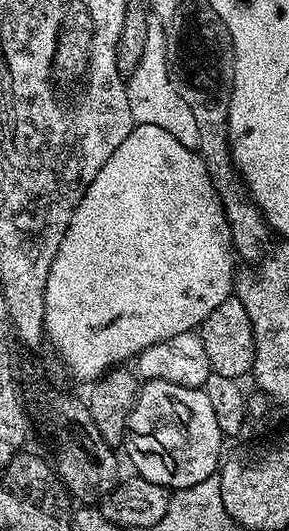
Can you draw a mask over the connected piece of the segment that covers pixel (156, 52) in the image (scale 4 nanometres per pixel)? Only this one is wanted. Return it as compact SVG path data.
M153 17L148 24L148 41L144 43L144 56L140 56L140 62L126 82L126 95L132 99L135 123L156 124L156 128L172 132L172 136L176 136L176 140L180 140L185 146L197 147L200 136L196 133L196 119L172 84L170 65L166 63L164 28L160 28L160 20Z

